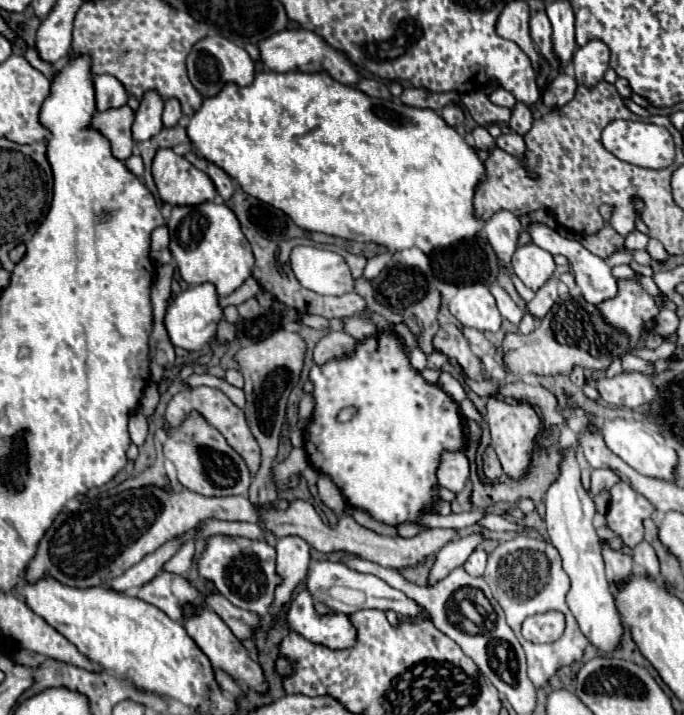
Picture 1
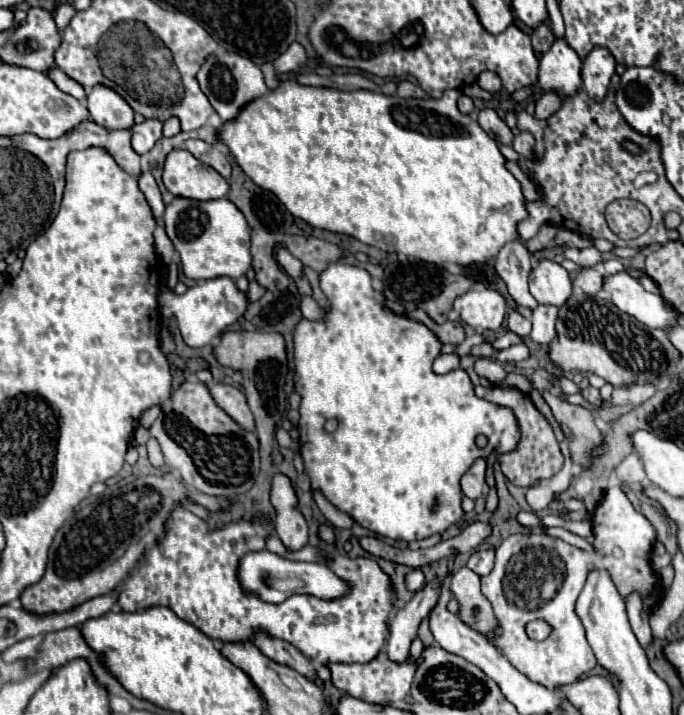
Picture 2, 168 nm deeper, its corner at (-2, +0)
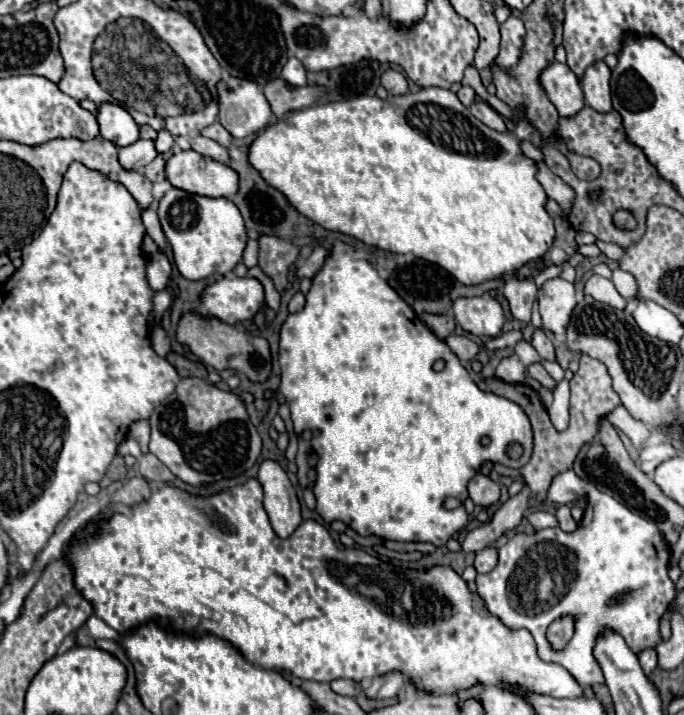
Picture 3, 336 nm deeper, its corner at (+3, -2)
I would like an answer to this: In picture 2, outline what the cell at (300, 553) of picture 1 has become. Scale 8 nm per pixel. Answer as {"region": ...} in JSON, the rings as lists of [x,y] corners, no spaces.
{"region":[[[273,476],[271,502],[277,510],[275,518],[275,534],[281,538],[289,552],[301,550],[309,540],[309,530],[303,514],[297,508],[297,496],[287,476]]]}

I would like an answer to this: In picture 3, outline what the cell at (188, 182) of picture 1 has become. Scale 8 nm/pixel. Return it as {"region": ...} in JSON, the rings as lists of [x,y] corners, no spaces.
{"region":[[[182,150],[166,162],[166,178],[172,186],[190,194],[232,198],[238,192],[238,174],[228,164],[218,164],[194,150]]]}

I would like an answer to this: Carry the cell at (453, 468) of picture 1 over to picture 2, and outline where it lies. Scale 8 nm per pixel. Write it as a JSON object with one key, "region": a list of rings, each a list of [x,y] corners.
{"region":[[[479,458],[473,462],[471,470],[467,470],[467,474],[463,474],[461,490],[467,498],[477,500],[481,496],[483,488],[485,488],[485,460]]]}

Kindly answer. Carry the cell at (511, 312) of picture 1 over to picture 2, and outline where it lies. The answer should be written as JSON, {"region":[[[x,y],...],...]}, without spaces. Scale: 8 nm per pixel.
{"region":[[[509,310],[507,314],[507,328],[519,336],[527,336],[531,332],[531,320],[523,318],[519,312]]]}

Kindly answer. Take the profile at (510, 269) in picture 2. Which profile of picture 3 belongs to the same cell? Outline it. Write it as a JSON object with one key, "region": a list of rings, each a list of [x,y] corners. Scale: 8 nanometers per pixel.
{"region":[[[516,276],[506,278],[506,286],[504,286],[504,296],[510,302],[510,310],[512,316],[520,322],[530,322],[532,316],[532,304],[536,298],[538,288],[534,286],[532,280],[518,280]]]}

